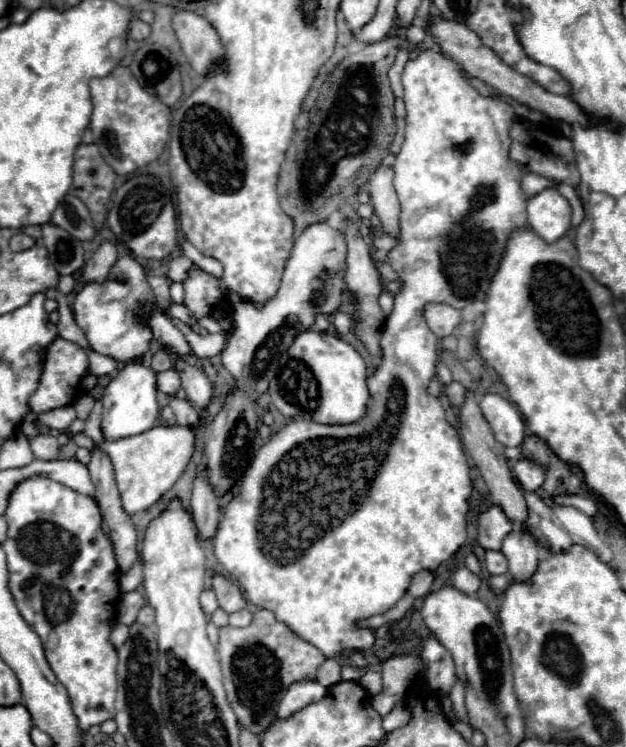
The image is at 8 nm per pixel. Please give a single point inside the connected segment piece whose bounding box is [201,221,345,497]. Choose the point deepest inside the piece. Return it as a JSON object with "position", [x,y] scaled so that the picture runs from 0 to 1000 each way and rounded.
{"position":[500,378]}

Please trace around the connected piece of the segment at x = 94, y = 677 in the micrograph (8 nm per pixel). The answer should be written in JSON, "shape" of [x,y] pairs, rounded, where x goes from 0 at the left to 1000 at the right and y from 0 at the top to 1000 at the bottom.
{"shape":[[[56,636],[53,641],[37,641],[18,657],[8,695],[14,700],[14,716],[5,727],[11,740],[14,791],[34,826],[62,850],[88,906],[107,920],[126,973],[139,979],[149,971],[181,963],[187,928],[187,871],[174,861],[174,847],[190,805],[190,775],[177,724],[161,711],[158,679],[152,668],[142,668],[139,663],[129,663],[85,641]]]}

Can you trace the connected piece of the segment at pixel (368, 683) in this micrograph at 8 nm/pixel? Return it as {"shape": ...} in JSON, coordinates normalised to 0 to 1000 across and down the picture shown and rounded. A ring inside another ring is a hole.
{"shape":[[[586,898],[580,906],[577,906],[577,920],[589,928],[589,930],[602,930],[609,928],[612,922],[612,914],[609,914],[609,901],[599,901],[599,898]]]}

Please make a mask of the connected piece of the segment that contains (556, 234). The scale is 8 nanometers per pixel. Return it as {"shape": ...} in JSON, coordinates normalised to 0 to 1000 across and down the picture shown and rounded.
{"shape":[[[877,250],[842,266],[842,296],[864,320],[887,325],[912,301],[912,274],[890,253]]]}

